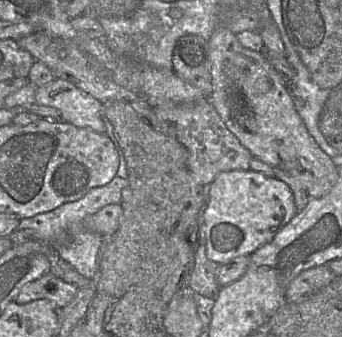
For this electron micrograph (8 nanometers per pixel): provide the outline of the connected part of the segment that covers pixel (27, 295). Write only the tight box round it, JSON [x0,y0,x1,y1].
[16,273,78,309]

